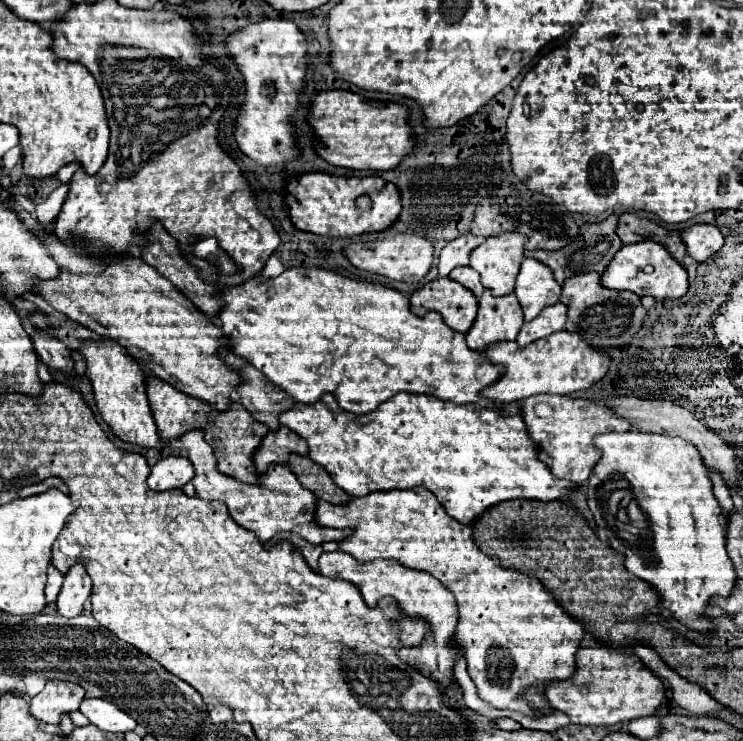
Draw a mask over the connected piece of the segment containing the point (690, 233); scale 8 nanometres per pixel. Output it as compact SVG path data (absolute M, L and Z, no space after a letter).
M692 225L680 235L682 243L686 245L686 253L698 263L704 263L724 245L724 235L718 231L716 225Z

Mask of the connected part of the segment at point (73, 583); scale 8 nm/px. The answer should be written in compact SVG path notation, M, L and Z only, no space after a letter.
M74 565L70 575L64 577L62 591L58 595L58 615L78 617L86 609L86 601L92 591L92 580L82 565Z

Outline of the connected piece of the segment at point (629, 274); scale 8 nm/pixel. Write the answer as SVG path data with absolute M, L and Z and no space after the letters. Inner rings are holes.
M640 241L640 243L624 245L618 251L618 255L614 255L610 265L602 273L602 285L614 291L632 291L638 297L650 295L650 297L660 297L660 299L678 299L688 291L688 275L686 275L686 269L678 261L674 261L660 243ZM644 265L652 265L654 273L646 275L642 271Z

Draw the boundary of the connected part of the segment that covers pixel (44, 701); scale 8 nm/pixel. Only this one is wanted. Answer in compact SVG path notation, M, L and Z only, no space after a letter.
M48 681L44 691L40 691L36 697L32 697L30 715L38 721L48 723L48 725L60 725L62 715L70 713L70 711L76 711L80 707L82 699L84 699L84 689L82 687L78 687L74 683L66 683L66 681Z

